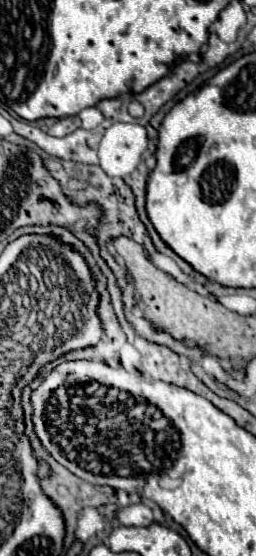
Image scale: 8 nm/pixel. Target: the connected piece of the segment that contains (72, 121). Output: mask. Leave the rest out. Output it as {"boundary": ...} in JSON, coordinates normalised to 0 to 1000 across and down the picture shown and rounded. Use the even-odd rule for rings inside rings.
{"boundary":[[[273,209],[273,212],[242,212],[227,216],[211,227],[195,227],[180,237],[195,245],[258,245],[273,237],[289,237],[297,230],[313,230],[313,212],[305,209]]]}

